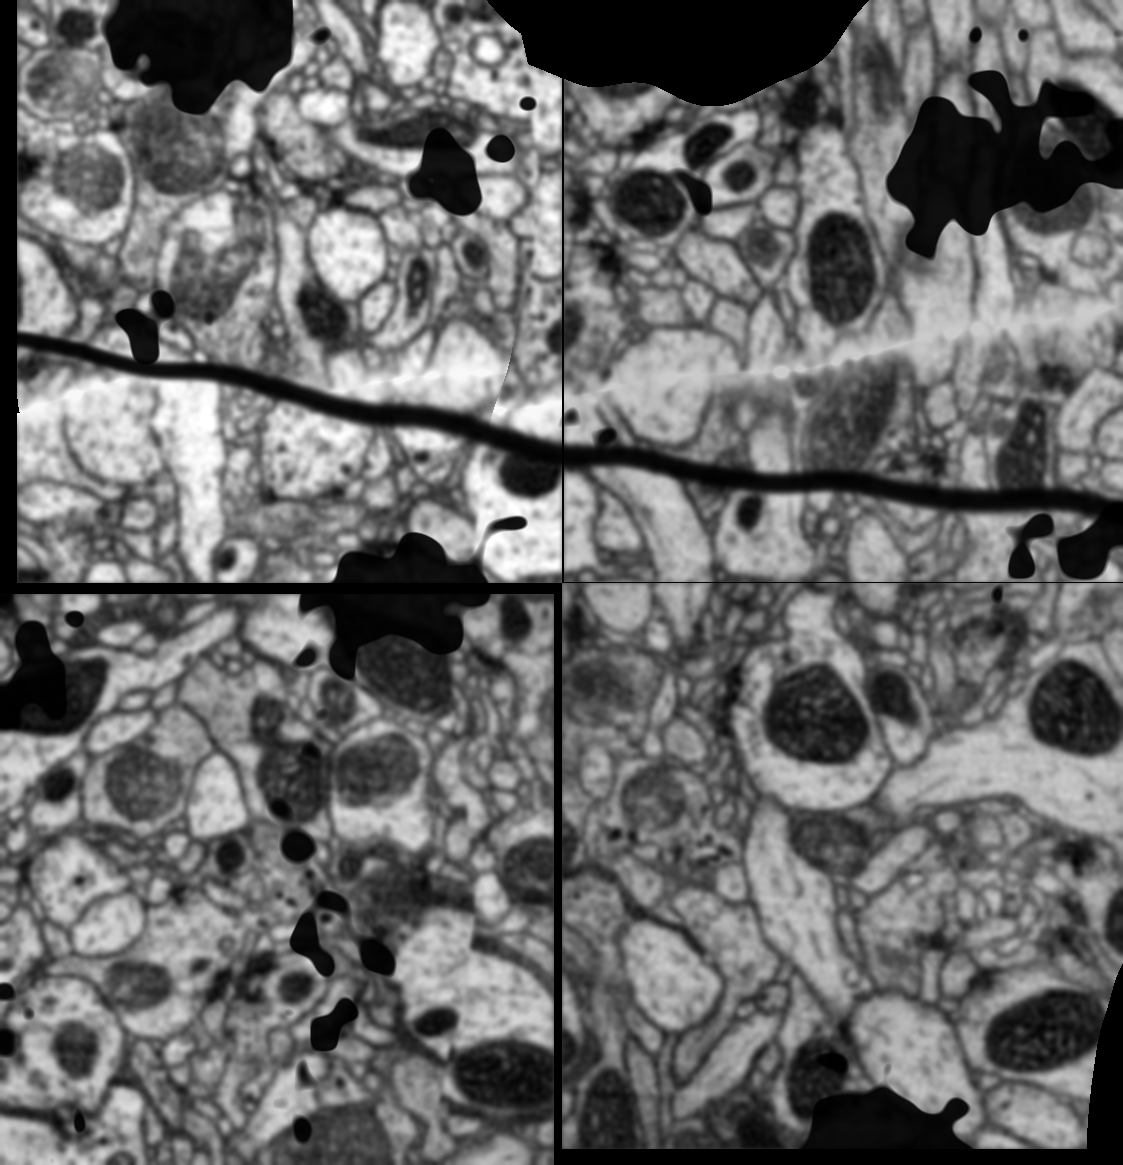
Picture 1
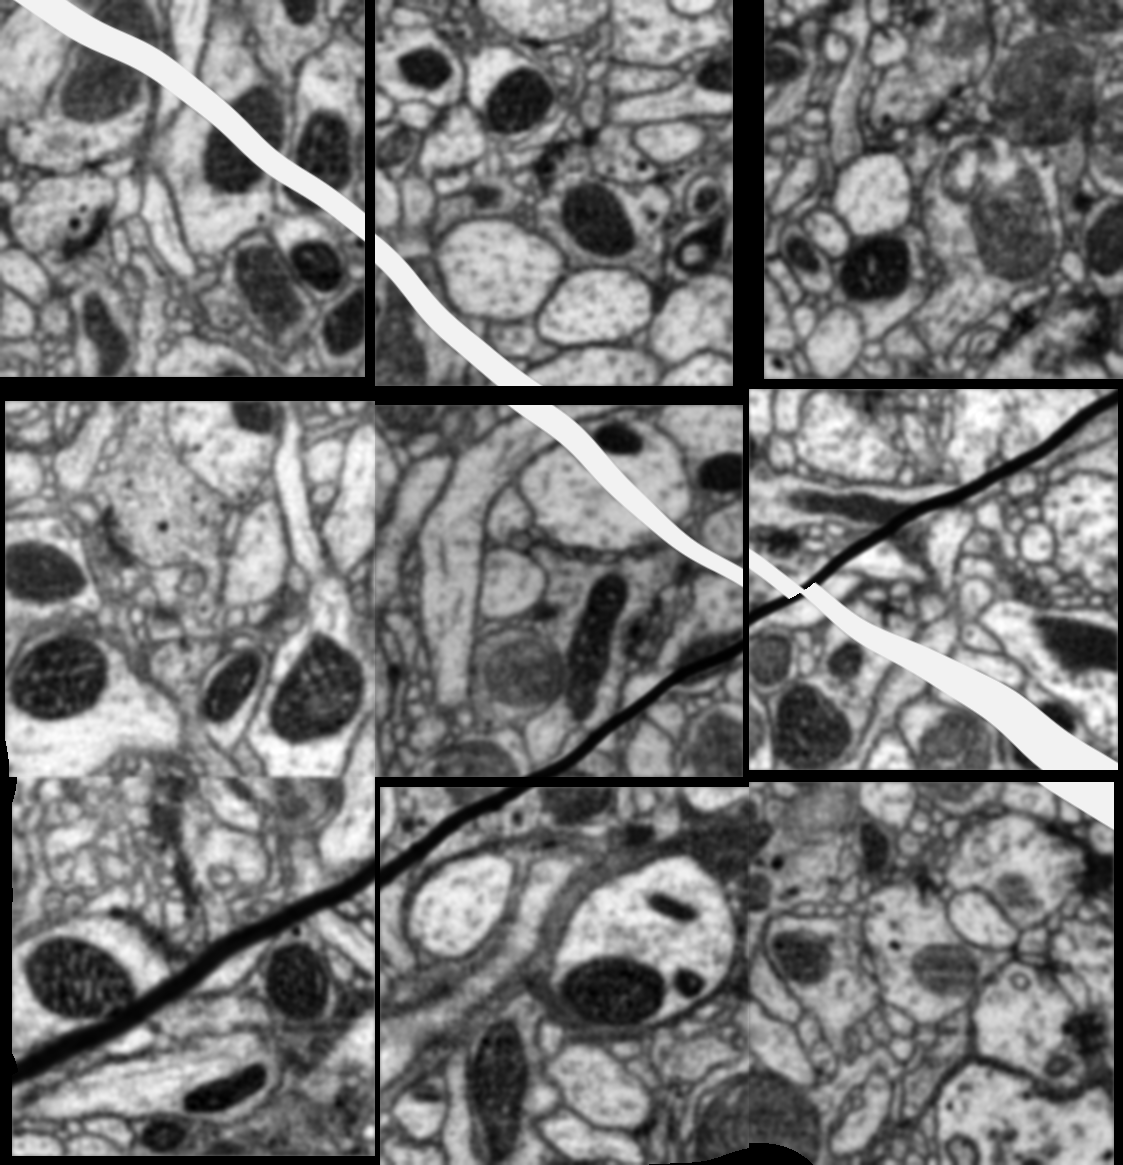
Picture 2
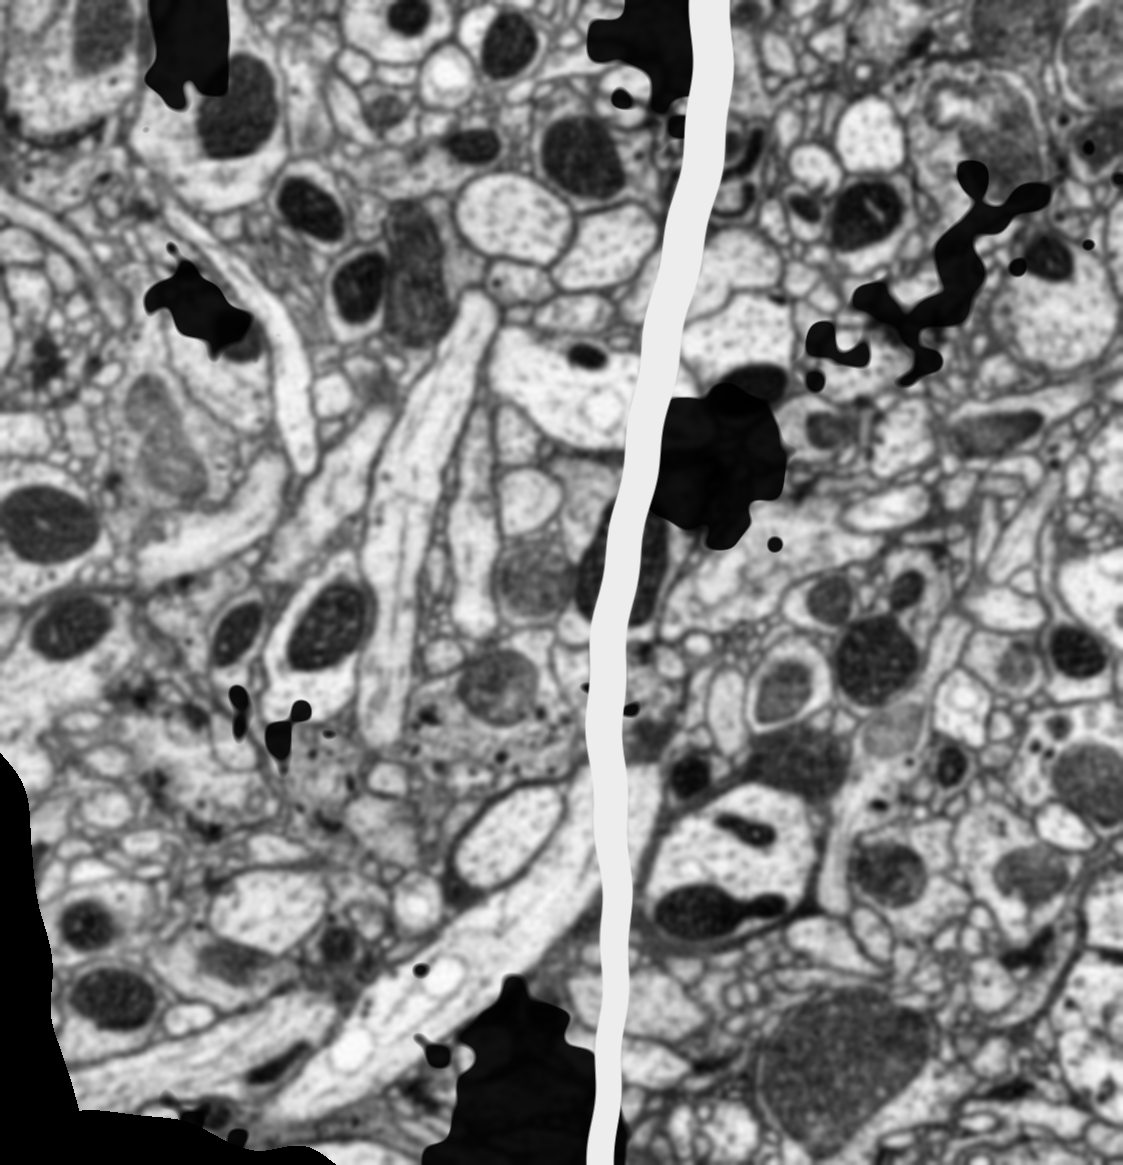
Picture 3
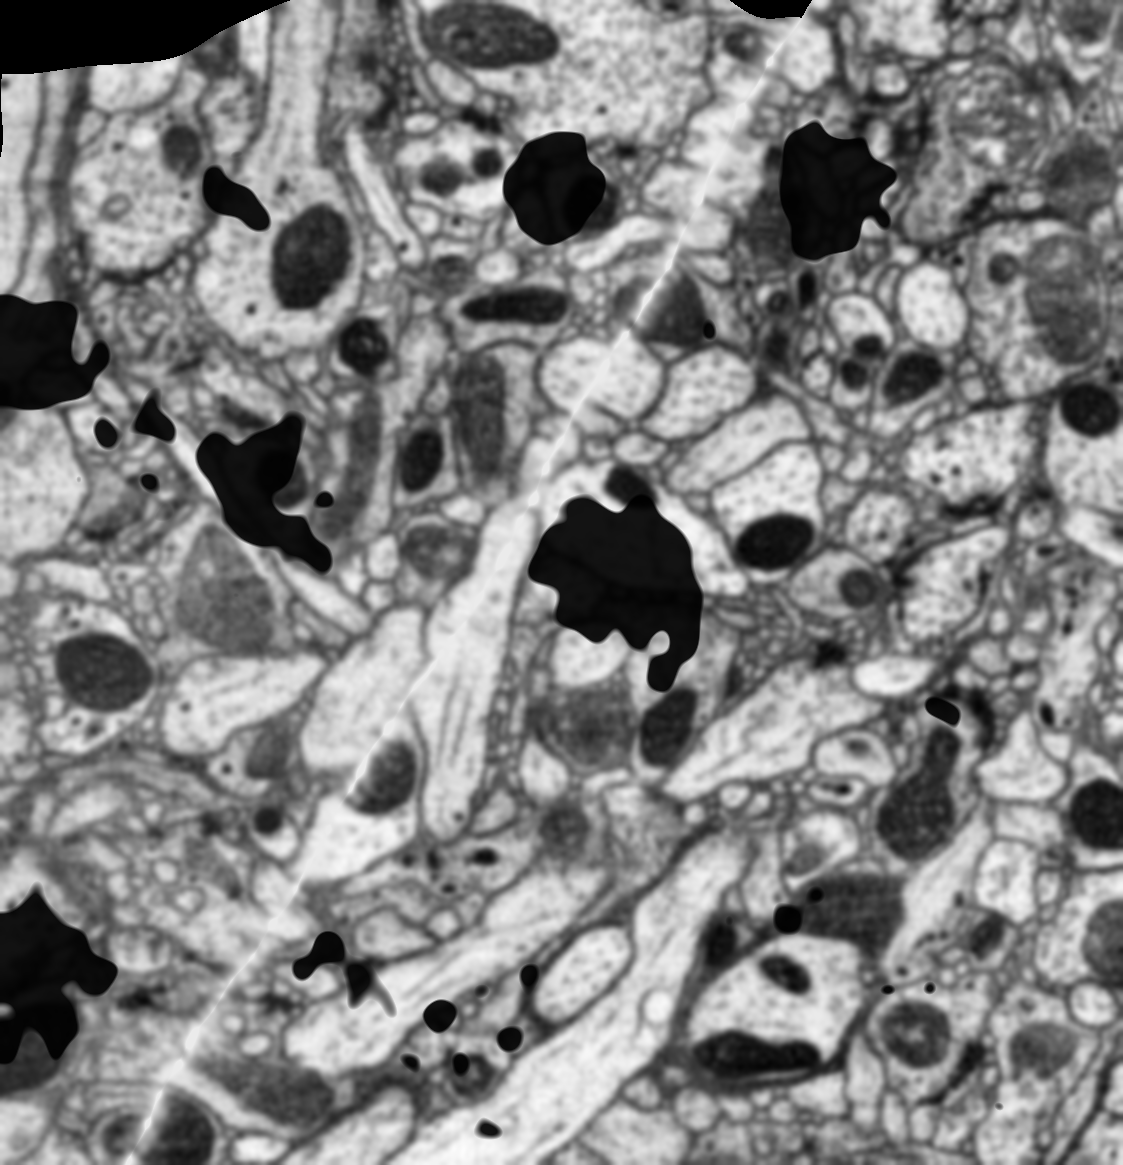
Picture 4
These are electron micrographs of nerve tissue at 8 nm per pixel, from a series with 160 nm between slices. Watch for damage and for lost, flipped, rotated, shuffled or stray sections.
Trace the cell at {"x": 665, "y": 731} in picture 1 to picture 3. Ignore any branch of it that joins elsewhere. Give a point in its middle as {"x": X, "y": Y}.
{"x": 442, "y": 656}

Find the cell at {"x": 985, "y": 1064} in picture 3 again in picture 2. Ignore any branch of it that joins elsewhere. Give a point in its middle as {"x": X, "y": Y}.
{"x": 856, "y": 1131}

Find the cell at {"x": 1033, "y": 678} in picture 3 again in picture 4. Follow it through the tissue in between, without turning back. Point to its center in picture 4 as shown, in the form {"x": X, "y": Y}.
{"x": 1041, "y": 827}

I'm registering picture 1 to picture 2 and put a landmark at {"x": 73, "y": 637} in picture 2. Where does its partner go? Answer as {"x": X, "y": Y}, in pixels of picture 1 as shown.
{"x": 1066, "y": 670}

